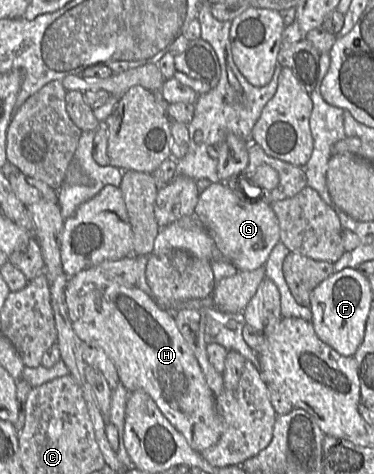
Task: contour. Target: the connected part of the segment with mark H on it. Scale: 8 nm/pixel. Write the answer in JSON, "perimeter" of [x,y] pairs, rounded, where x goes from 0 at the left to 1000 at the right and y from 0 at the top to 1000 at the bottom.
{"perimeter":[[[233,565],[187,584],[174,627],[201,703],[222,722],[249,724],[278,738],[302,762],[321,806],[345,827],[390,827],[524,954],[537,958],[583,930],[594,911],[594,886],[575,863],[578,835],[553,812],[529,762],[476,694],[460,658],[428,646],[406,624],[369,605],[321,599],[259,565]]]}

